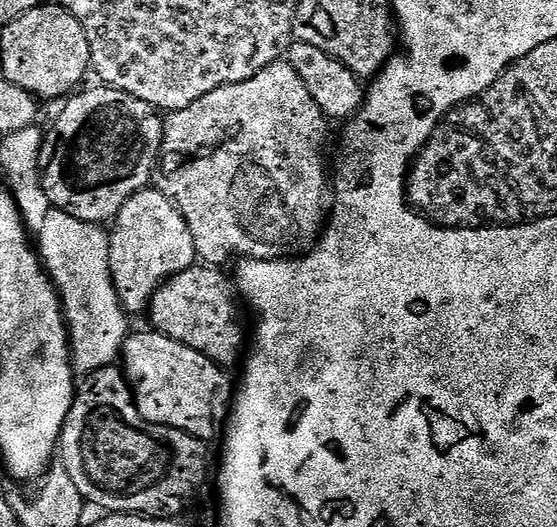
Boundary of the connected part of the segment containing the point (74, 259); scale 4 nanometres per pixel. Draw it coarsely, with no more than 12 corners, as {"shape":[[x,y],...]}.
{"shape":[[49,210],[44,270],[66,301],[75,370],[115,364],[130,315],[105,228]]}

